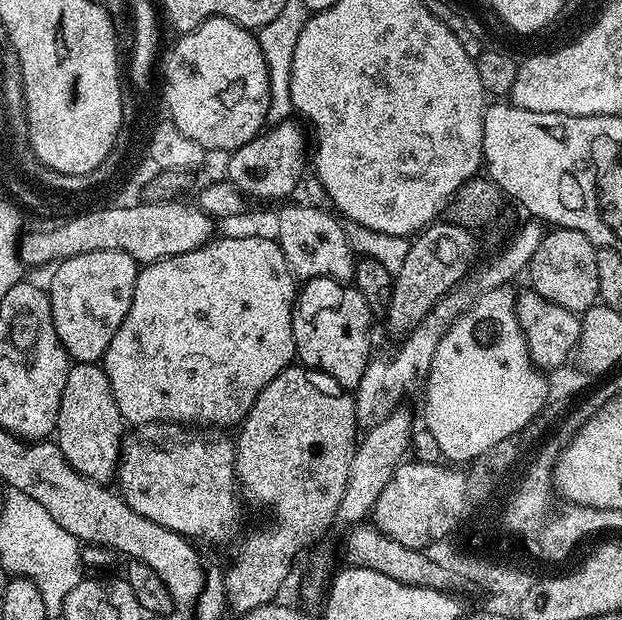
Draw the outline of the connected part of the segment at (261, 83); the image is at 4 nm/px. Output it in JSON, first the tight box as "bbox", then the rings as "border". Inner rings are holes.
{"bbox":[161,18,271,152],"border":[[[211,18],[178,40],[180,42],[168,52],[167,59],[164,62],[162,59],[161,62],[163,102],[171,109],[171,122],[189,139],[202,143],[207,152],[230,152],[241,148],[241,144],[249,144],[249,140],[258,138],[267,122],[271,103],[269,72],[265,56],[261,56],[258,37],[247,27],[239,26],[228,18]]]}

